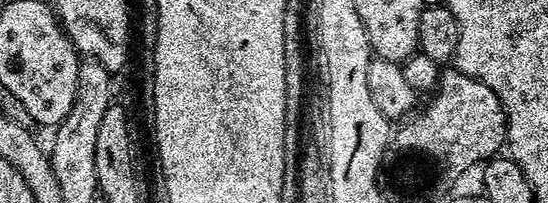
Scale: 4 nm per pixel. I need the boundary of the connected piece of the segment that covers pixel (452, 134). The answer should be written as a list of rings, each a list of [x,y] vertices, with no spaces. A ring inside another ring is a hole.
[[[456,69],[442,70],[437,90],[432,92],[429,104],[406,118],[396,128],[395,143],[424,147],[425,151],[439,155],[449,169],[473,167],[494,158],[497,151],[506,146],[507,121],[505,110],[491,89],[483,81],[467,77],[467,73]],[[417,115],[417,116],[416,116]],[[414,118],[414,119],[413,119]],[[477,163],[477,164],[476,164]]]

